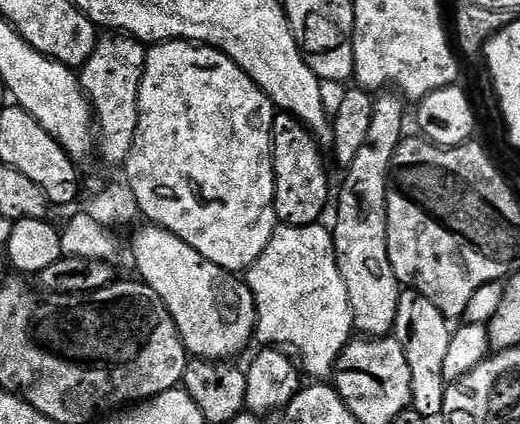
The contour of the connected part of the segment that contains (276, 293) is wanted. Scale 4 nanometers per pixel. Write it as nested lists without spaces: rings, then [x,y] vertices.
[[[323,223],[305,227],[279,225],[273,239],[269,239],[269,247],[265,247],[265,251],[261,251],[259,258],[246,270],[245,280],[255,300],[255,337],[263,340],[264,346],[282,347],[294,354],[302,372],[306,376],[308,373],[311,379],[330,378],[341,351],[353,337],[349,291],[345,291],[345,279],[341,279],[335,258],[332,230],[328,226],[326,229]]]

